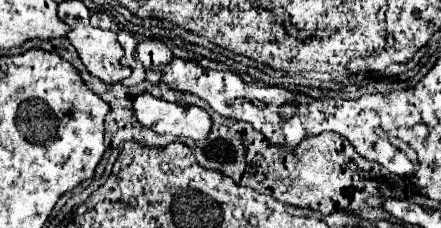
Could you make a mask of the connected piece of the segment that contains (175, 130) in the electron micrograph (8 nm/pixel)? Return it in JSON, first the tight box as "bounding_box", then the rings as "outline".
{"bounding_box":[132,92,212,140],"outline":[[[144,92],[132,102],[138,122],[158,134],[204,140],[212,128],[210,114],[198,106],[180,106]]]}

